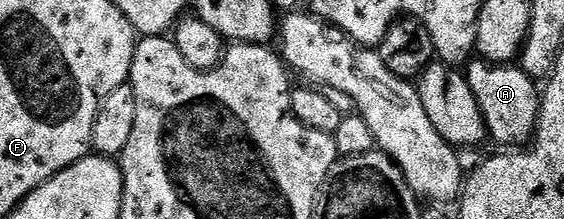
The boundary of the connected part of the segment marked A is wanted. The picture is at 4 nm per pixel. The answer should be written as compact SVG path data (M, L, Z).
M482 57L472 58L466 64L465 74L469 89L473 91L473 97L477 99L477 105L481 107L481 113L485 117L488 136L492 140L495 138L499 143L515 143L511 145L526 144L534 136L535 122L539 120L541 91L537 86L536 80L525 74L522 66L510 63L489 63Z

